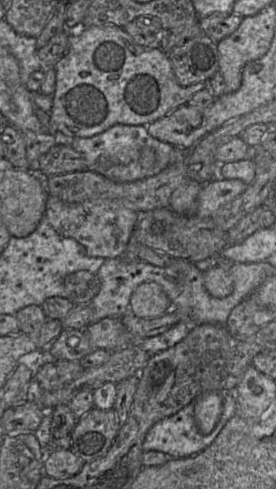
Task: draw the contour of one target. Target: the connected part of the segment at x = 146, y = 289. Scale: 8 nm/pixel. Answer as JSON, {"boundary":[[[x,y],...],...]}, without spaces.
{"boundary":[[[155,282],[140,284],[130,298],[130,312],[140,318],[157,318],[171,309],[171,300]]]}

